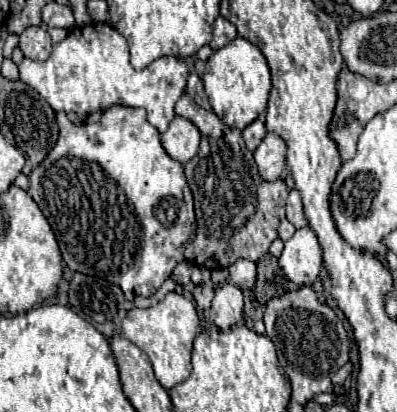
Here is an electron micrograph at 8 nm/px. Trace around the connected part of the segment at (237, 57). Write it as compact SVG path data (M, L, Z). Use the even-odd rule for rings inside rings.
M236 37L226 47L212 53L206 61L206 71L202 75L204 91L212 105L212 111L234 129L248 127L260 113L266 111L268 93L270 93L270 69L262 55L262 51L246 41L244 37Z

